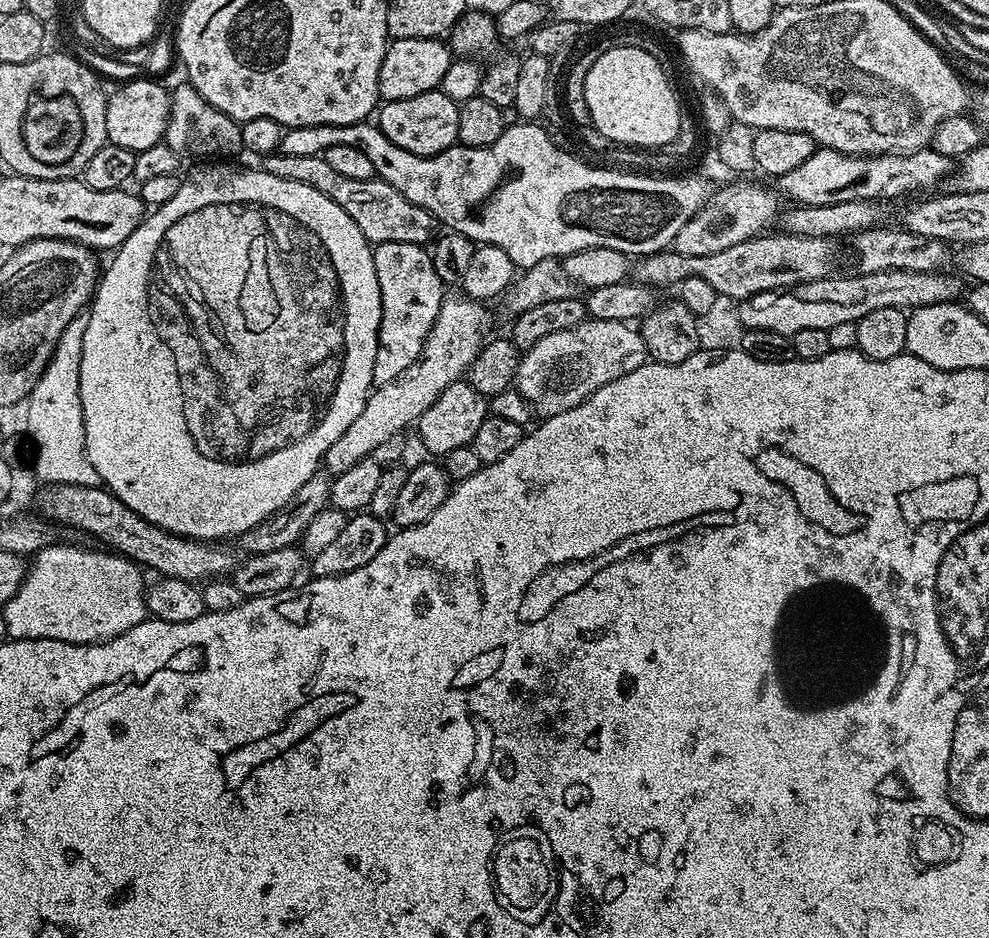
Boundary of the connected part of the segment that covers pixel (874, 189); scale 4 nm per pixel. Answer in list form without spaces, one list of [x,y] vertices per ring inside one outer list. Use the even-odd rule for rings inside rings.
[[[930,146],[927,148],[923,148],[922,150],[918,150],[917,152],[911,152],[910,154],[886,154],[885,156],[851,156],[850,154],[842,154],[841,152],[839,152],[838,150],[834,150],[833,148],[817,147],[816,152],[814,154],[810,154],[810,158],[806,158],[806,162],[802,162],[802,166],[798,166],[794,170],[790,170],[787,174],[782,174],[781,176],[775,177],[774,187],[777,192],[783,194],[785,197],[787,197],[787,199],[789,196],[789,198],[792,199],[791,203],[796,206],[799,206],[801,204],[805,204],[806,206],[834,206],[834,202],[858,202],[859,200],[875,200],[877,202],[885,202],[884,200],[896,200],[899,198],[899,196],[913,195],[912,197],[915,197],[917,194],[924,194],[927,193],[929,190],[932,190],[932,189],[927,190],[927,188],[932,188],[935,186],[935,184],[936,187],[943,185],[944,179],[952,173],[953,167],[954,167],[954,162],[951,160],[951,158],[949,158],[946,154],[938,154],[938,150],[934,150]]]

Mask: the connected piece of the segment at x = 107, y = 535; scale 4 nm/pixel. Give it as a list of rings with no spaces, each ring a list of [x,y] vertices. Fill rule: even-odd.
[[[54,484],[45,487],[45,492],[40,496],[39,511],[57,525],[69,524],[72,528],[81,528],[82,531],[89,532],[94,539],[104,543],[101,545],[105,549],[127,556],[145,569],[153,568],[154,571],[160,572],[156,574],[164,578],[207,582],[227,577],[236,569],[237,553],[224,548],[228,546],[221,546],[216,542],[190,540],[187,536],[176,536],[173,532],[162,530],[146,522],[146,518],[134,514],[130,506],[123,504],[107,488],[91,488],[90,484]]]

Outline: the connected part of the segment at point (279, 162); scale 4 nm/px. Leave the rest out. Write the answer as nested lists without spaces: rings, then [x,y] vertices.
[[[277,150],[271,156],[263,157],[262,170],[266,174],[274,174],[274,178],[286,178],[290,182],[302,182],[306,186],[314,186],[314,190],[322,190],[330,202],[338,202],[338,206],[342,206],[342,210],[354,218],[358,230],[362,230],[368,243],[373,246],[385,242],[410,242],[424,246],[437,235],[438,221],[422,210],[422,206],[414,206],[414,202],[402,198],[402,194],[398,194],[390,182],[379,178],[366,182],[346,178],[336,173],[323,156],[282,154]]]

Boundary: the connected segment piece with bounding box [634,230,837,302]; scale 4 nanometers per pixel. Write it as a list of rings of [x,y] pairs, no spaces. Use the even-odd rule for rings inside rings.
[[[783,230],[777,232],[777,236],[765,234],[746,242],[738,242],[738,246],[718,250],[718,254],[683,256],[675,250],[665,250],[641,256],[634,264],[635,283],[648,284],[651,288],[663,290],[667,284],[678,286],[686,278],[698,276],[706,278],[706,282],[714,286],[717,296],[728,296],[739,302],[762,290],[792,288],[795,284],[821,280],[837,271],[835,239],[806,238]]]

